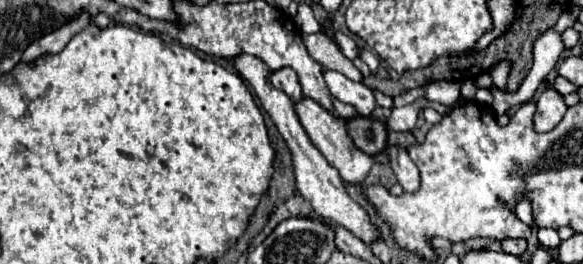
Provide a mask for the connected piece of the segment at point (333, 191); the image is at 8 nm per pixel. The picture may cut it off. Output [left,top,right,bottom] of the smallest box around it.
[232,56,378,242]

